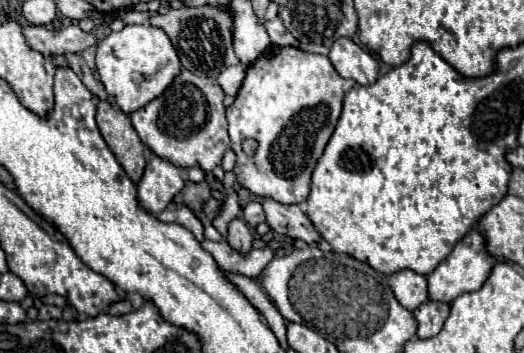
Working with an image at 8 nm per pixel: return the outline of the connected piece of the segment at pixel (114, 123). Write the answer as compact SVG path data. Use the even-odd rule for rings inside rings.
M101 100L97 106L97 126L117 162L137 184L145 170L145 146L135 134L129 117L119 110L113 110L109 102Z

